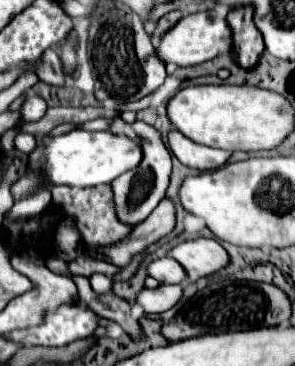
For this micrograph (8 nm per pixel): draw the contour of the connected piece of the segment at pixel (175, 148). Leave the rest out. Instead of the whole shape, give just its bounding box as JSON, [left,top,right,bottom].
[168,129,230,171]

